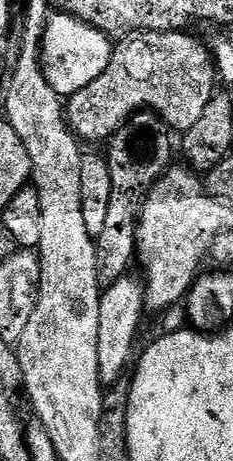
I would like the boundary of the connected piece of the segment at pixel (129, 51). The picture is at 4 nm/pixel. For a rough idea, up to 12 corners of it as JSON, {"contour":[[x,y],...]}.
{"contour":[[187,31],[132,33],[66,98],[84,142],[133,114],[192,129],[216,96],[212,50]]}

